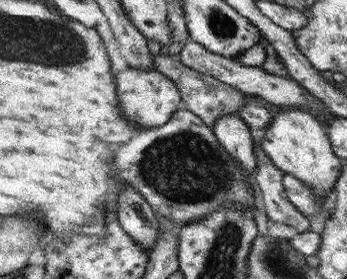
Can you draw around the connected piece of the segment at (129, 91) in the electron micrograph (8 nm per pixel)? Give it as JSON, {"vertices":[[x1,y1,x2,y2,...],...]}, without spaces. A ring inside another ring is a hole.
{"vertices":[[127,68,117,73,117,84,121,86,118,88,118,92,121,92,118,100,121,100,125,116,129,116,129,120,137,120,137,124,147,128,164,126,181,102,182,94,179,94,177,84,157,69]]}

